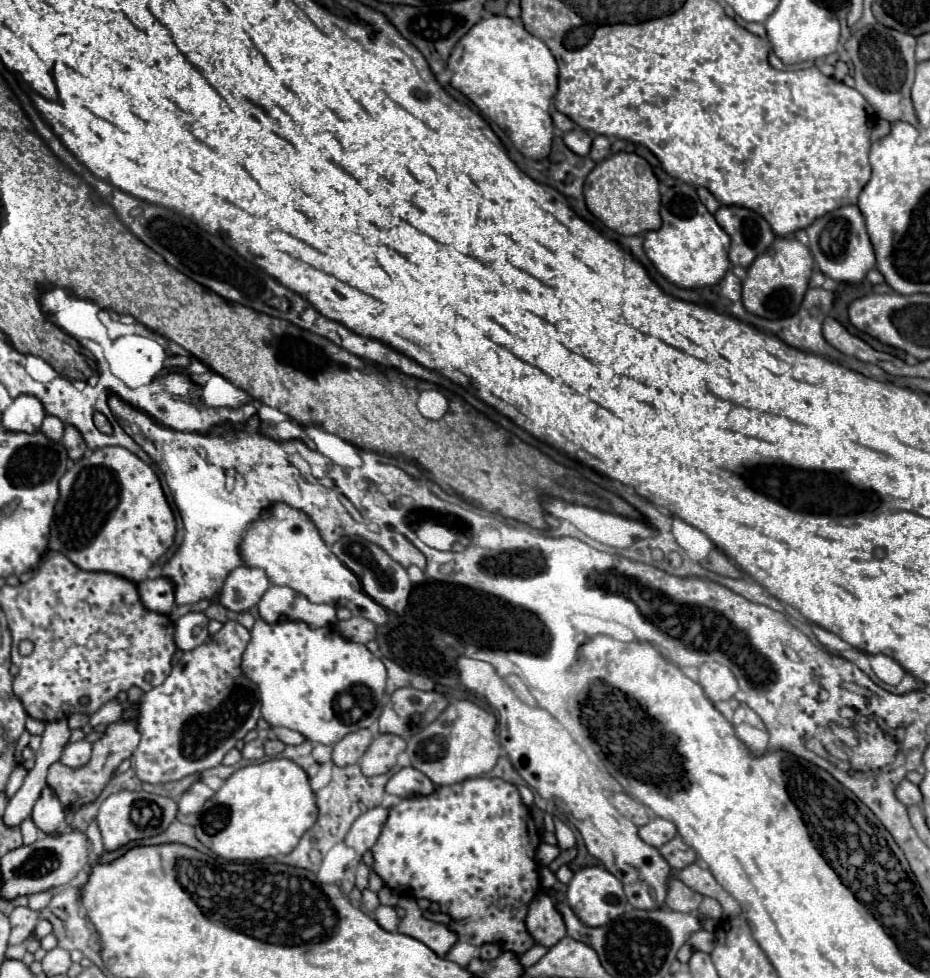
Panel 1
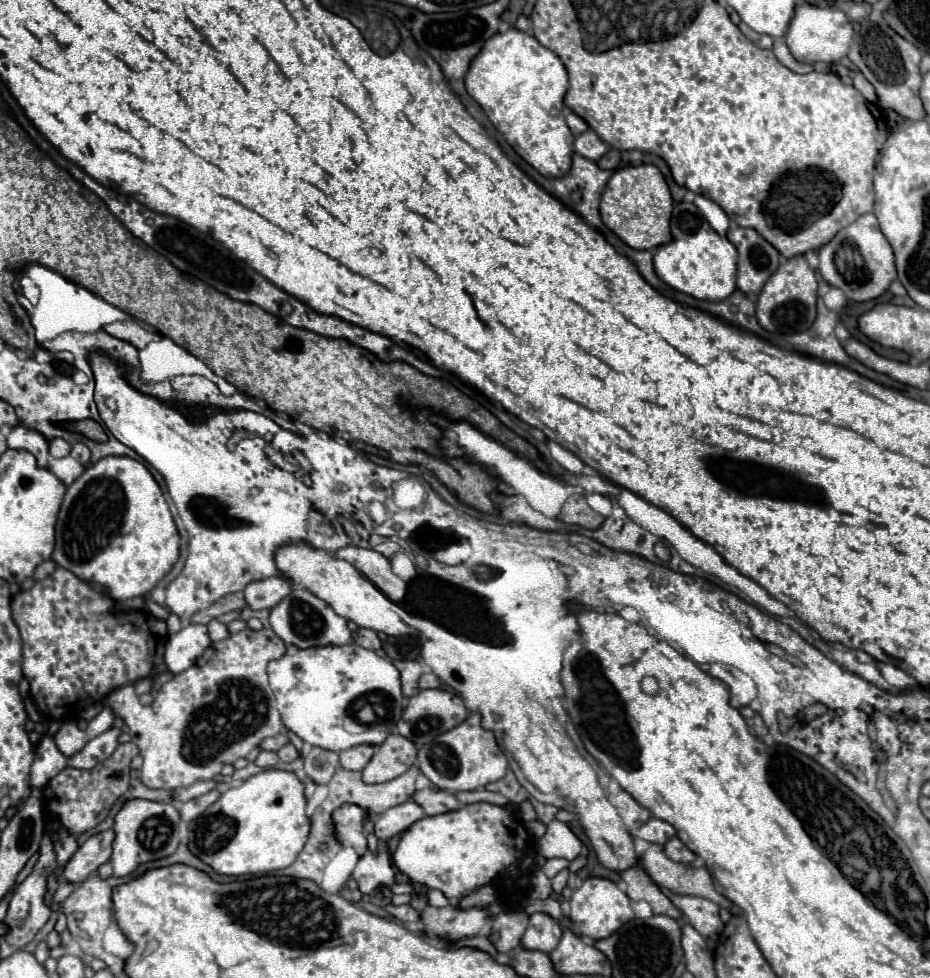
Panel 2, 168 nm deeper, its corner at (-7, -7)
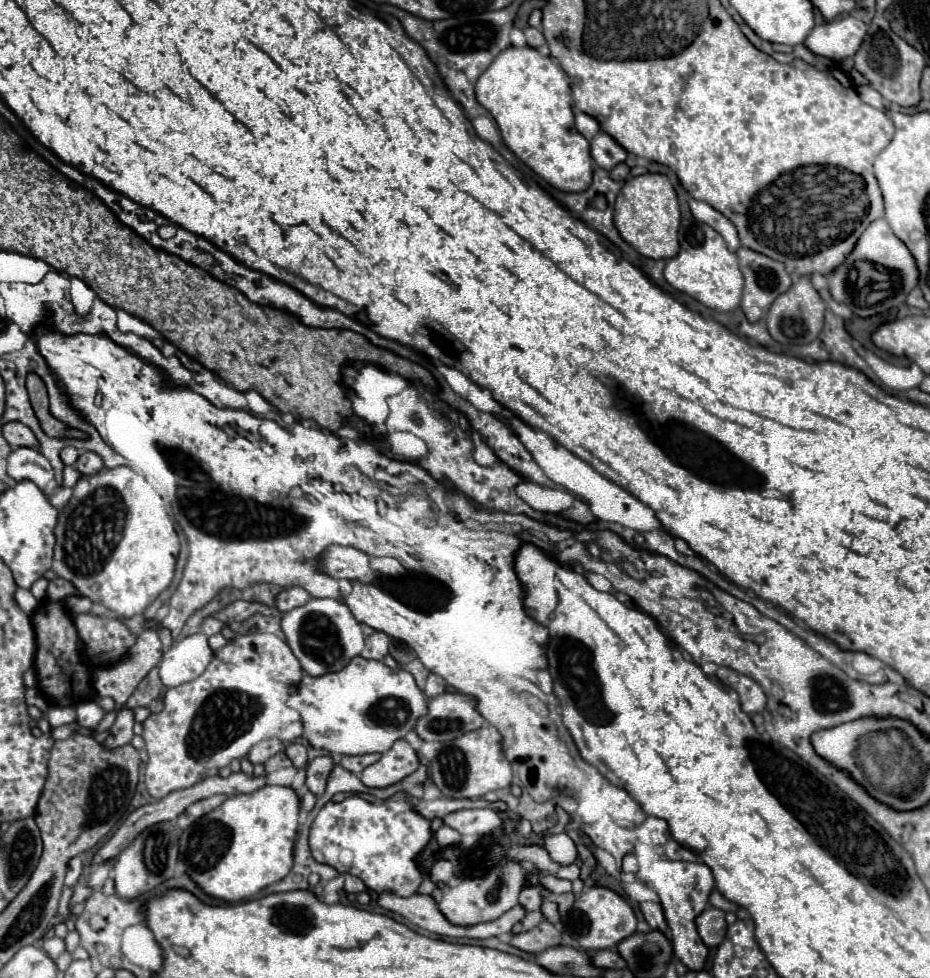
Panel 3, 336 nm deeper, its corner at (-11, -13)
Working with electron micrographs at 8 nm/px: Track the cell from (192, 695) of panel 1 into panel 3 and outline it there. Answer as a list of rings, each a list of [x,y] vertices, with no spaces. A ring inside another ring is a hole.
[[[249,633],[249,635],[237,635],[231,643],[227,643],[223,649],[217,649],[209,667],[193,681],[189,683],[183,683],[179,687],[173,687],[165,693],[163,697],[163,711],[161,713],[151,713],[145,721],[143,721],[143,741],[145,741],[145,749],[149,753],[149,763],[145,767],[145,785],[147,785],[147,791],[153,799],[163,799],[167,793],[171,791],[177,791],[177,789],[185,789],[185,787],[191,787],[195,783],[199,783],[201,779],[205,777],[211,777],[211,775],[219,775],[219,769],[221,767],[227,767],[233,759],[243,759],[249,755],[251,747],[257,745],[257,741],[265,741],[265,739],[281,739],[281,741],[293,741],[293,739],[299,739],[301,737],[301,717],[297,711],[289,709],[285,705],[287,697],[289,697],[289,687],[295,683],[295,679],[299,681],[303,677],[303,669],[299,667],[299,661],[295,659],[295,655],[291,655],[291,647],[287,647],[287,643],[283,639],[279,639],[277,635],[271,635],[271,633]]]

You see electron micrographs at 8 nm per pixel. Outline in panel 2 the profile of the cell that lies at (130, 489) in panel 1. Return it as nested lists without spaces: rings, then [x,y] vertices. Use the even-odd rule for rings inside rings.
[[[103,457],[101,461],[97,461],[97,463],[93,463],[93,465],[89,465],[89,467],[85,467],[85,471],[79,475],[79,479],[75,479],[73,481],[73,485],[69,485],[67,487],[67,493],[65,493],[65,497],[63,497],[63,505],[61,505],[61,511],[59,511],[59,521],[57,521],[57,541],[55,541],[55,551],[53,551],[53,555],[51,555],[51,559],[59,565],[59,567],[63,567],[63,569],[69,569],[73,575],[77,575],[81,581],[87,581],[87,583],[103,583],[103,589],[105,589],[105,593],[111,597],[111,599],[115,599],[115,601],[125,601],[125,599],[131,599],[131,597],[147,597],[149,595],[149,591],[157,585],[157,581],[161,581],[169,571],[171,571],[171,567],[173,567],[173,563],[177,561],[177,557],[179,557],[179,536],[181,536],[180,540],[180,559],[185,561],[187,560],[187,555],[189,554],[189,533],[185,529],[185,525],[183,525],[183,521],[181,521],[181,517],[179,517],[179,513],[177,513],[177,509],[175,509],[175,503],[171,501],[171,497],[169,497],[169,491],[167,491],[165,479],[162,476],[162,480],[157,482],[152,475],[152,473],[148,470],[146,465],[138,460],[131,459],[131,457]]]

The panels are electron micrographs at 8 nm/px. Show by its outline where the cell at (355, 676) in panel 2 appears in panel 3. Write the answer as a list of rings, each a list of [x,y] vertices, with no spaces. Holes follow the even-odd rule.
[[[355,657],[343,671],[311,677],[303,675],[299,687],[289,695],[287,705],[299,711],[303,737],[315,749],[337,755],[385,753],[397,739],[403,739],[415,721],[427,713],[423,693],[417,689],[411,673],[393,671],[383,661]]]

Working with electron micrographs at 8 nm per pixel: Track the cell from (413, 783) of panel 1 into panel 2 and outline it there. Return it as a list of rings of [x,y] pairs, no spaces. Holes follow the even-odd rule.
[[[429,787],[423,791],[417,791],[413,801],[419,801],[419,805],[423,805],[425,815],[441,815],[441,813],[449,813],[449,811],[457,811],[461,807],[461,803],[455,799],[455,795]]]

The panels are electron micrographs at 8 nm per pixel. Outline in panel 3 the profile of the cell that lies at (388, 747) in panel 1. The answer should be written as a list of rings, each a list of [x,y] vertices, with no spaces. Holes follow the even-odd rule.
[[[399,739],[389,751],[381,755],[377,763],[369,765],[361,773],[361,781],[367,787],[389,787],[409,777],[413,771],[417,771],[417,767],[419,767],[419,757],[415,749],[405,739]]]

